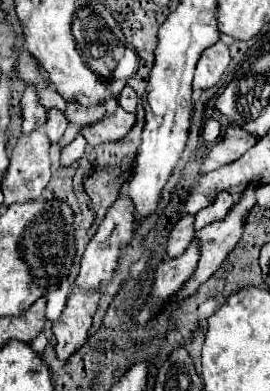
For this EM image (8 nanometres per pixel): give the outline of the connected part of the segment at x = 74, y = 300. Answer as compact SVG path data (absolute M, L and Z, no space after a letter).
M73 289L69 293L67 305L61 317L53 323L53 333L57 339L55 351L61 361L67 361L73 351L77 351L85 341L99 303L99 291Z

